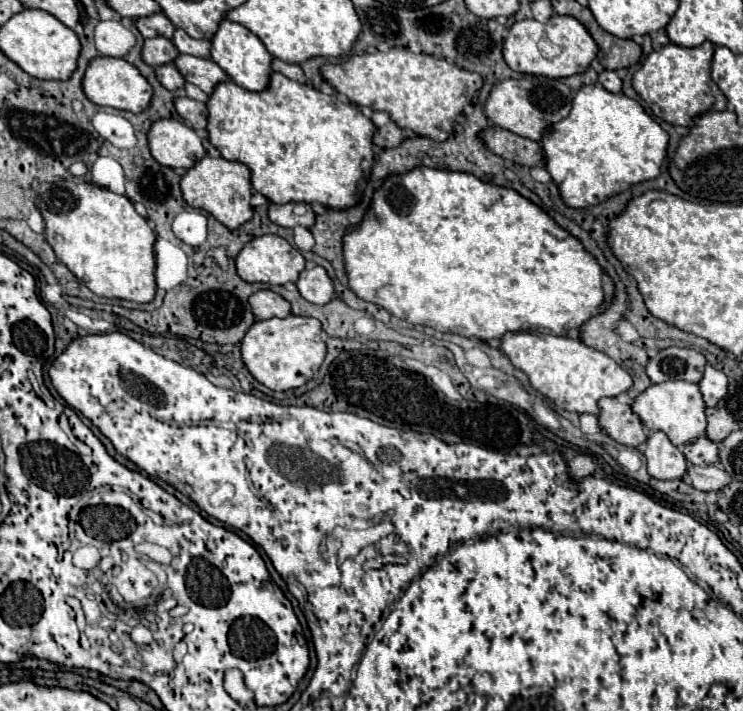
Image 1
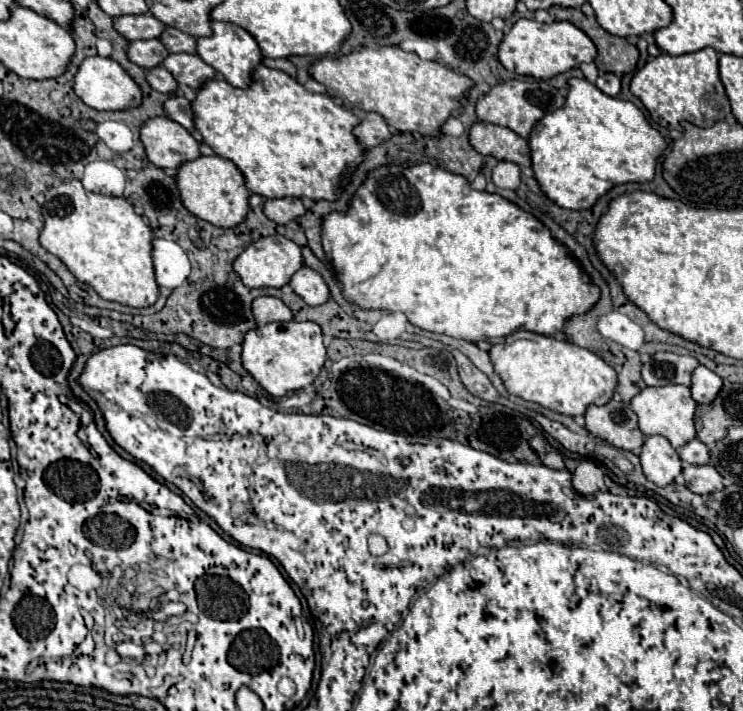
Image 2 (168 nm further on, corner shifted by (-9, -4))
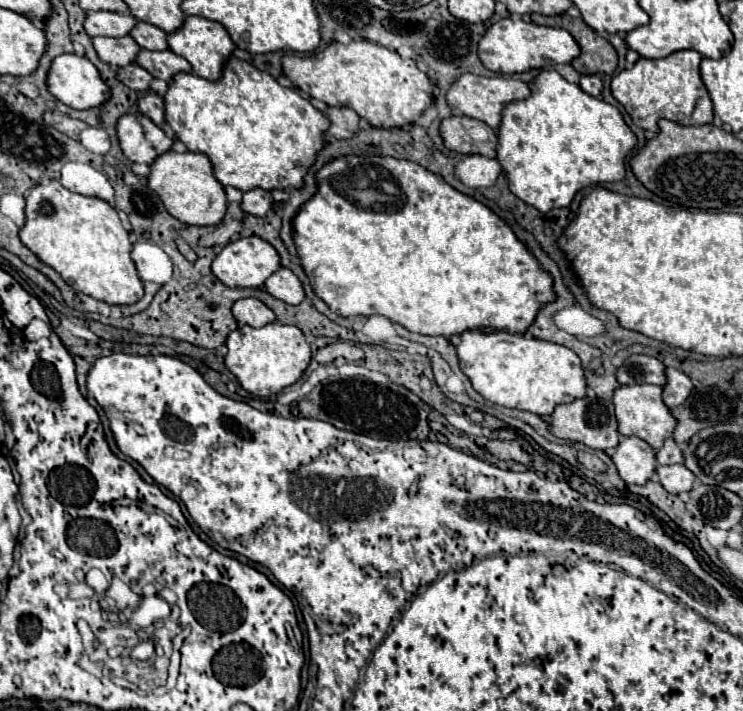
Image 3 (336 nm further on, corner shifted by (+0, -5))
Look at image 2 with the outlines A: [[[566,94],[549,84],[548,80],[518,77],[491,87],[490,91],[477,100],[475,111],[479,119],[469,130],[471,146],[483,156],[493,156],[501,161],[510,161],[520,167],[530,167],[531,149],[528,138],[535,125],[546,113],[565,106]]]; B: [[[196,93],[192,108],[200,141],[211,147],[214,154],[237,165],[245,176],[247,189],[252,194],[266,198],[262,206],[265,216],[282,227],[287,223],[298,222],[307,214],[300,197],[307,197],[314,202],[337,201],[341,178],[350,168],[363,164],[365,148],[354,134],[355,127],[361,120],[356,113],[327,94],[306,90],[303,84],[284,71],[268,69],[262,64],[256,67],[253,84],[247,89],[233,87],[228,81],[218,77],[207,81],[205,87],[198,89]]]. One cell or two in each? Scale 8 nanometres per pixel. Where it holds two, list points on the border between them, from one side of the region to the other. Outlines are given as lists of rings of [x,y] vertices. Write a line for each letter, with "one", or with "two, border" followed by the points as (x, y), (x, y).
A: two, border (479, 120), (507, 126), (527, 139)
B: two, border (266, 199), (287, 196), (293, 196), (298, 199)

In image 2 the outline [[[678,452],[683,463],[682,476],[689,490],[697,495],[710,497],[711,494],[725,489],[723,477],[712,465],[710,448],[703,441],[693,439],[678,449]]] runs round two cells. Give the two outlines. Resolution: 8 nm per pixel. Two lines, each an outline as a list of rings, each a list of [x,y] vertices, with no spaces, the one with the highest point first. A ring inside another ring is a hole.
[[[693,439],[681,449],[678,449],[679,457],[684,464],[707,465],[712,464],[710,448],[700,439]]]
[[[682,464],[682,476],[687,482],[686,487],[697,495],[710,497],[717,491],[723,491],[726,484],[724,479],[712,464],[693,465]]]

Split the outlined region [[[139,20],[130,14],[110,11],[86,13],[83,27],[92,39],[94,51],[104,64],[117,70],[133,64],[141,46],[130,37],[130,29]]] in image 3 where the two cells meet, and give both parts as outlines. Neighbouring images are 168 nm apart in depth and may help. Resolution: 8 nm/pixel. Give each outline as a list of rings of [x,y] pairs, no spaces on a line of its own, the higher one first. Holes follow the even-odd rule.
[[[90,11],[86,13],[83,27],[90,39],[97,36],[119,38],[119,36],[130,35],[130,29],[139,20],[130,14],[110,11]]]
[[[129,35],[119,38],[97,36],[92,38],[92,45],[98,59],[115,70],[133,64],[141,48]]]

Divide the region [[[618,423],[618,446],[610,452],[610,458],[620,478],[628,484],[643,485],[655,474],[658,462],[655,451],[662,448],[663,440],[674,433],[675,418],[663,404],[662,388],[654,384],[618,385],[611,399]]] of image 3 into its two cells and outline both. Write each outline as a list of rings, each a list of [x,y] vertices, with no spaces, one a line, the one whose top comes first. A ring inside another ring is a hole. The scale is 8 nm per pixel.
[[[654,384],[618,385],[611,399],[614,405],[619,435],[636,436],[644,440],[654,451],[662,448],[663,440],[674,433],[675,418],[663,404],[662,388]]]
[[[619,435],[618,446],[609,456],[620,478],[628,484],[646,484],[658,465],[655,451],[636,436]]]

